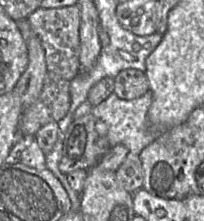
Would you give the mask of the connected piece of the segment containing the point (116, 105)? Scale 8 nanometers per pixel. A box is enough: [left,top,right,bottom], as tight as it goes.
[93,90,162,155]

